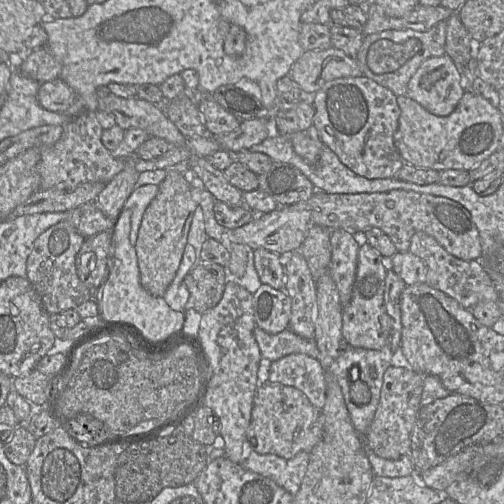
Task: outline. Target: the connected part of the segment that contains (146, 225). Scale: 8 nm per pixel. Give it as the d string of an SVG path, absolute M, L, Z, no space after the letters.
M168 171L165 179L158 185L157 195L150 202L143 214L135 250L141 285L152 296L163 297L180 266L194 212L199 206L192 198L191 188L192 185L182 172Z

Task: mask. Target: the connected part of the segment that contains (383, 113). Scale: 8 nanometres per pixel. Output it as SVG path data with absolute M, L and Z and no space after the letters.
M363 75L337 78L313 95L313 106L312 126L345 166L368 179L395 177L404 160L394 144L400 108L391 90Z

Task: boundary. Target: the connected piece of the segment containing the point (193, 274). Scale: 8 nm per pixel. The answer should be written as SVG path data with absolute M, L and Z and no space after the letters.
M201 262L191 268L183 280L189 292L185 311L194 309L203 314L215 307L229 278L227 269L216 263Z

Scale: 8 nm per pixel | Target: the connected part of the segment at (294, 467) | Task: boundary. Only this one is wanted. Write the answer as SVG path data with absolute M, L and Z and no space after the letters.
M248 440L243 444L242 466L273 480L293 496L299 491L305 476L310 453L302 451L291 459L249 450Z

